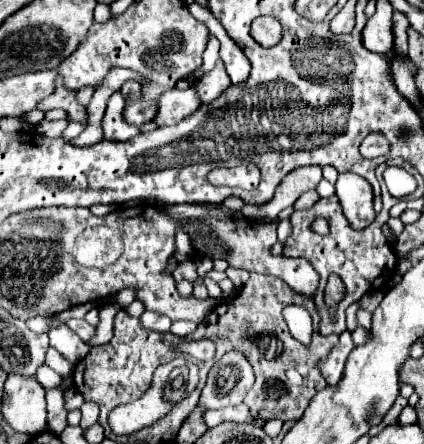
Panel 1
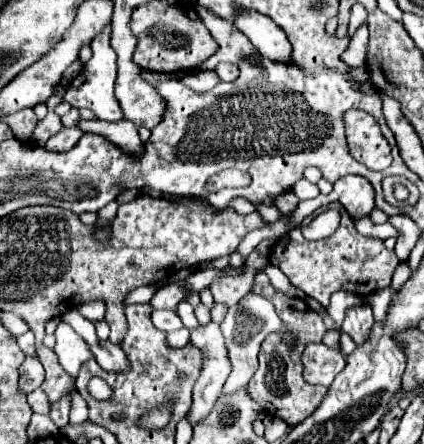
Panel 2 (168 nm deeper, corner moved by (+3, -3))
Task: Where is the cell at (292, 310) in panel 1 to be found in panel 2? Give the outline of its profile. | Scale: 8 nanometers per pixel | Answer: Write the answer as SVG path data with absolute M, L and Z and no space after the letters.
M315 343L305 347L301 361L303 361L303 379L311 385L325 385L325 387L329 387L335 375L345 367L341 351Z

